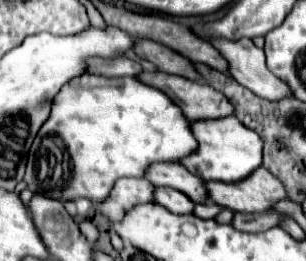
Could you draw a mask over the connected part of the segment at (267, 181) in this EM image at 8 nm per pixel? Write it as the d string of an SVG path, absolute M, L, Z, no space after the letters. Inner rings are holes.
M255 170L249 180L225 184L209 182L209 198L233 212L267 212L279 200L287 200L287 188L269 170Z

